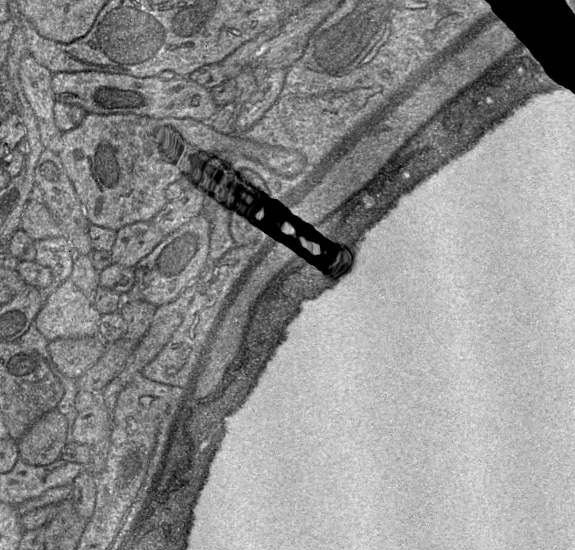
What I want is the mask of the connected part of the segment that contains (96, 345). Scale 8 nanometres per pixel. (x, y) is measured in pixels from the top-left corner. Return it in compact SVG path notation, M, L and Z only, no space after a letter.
M98 336L59 338L48 342L48 351L58 370L68 378L79 378L105 352L107 343Z

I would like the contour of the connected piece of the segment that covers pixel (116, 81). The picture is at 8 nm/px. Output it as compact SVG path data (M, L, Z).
M95 71L60 72L52 75L57 102L78 105L87 114L137 115L178 125L210 126L219 108L211 92L190 78L163 80L159 76L136 78Z

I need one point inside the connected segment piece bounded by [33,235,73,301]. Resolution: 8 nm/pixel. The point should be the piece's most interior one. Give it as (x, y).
(55, 253)

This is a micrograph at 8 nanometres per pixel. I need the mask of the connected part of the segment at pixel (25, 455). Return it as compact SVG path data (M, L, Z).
M56 408L44 413L17 441L19 458L34 466L60 459L66 446L67 420Z

